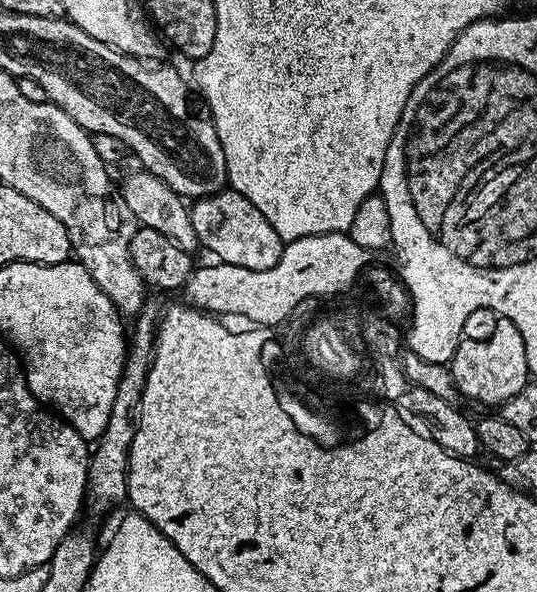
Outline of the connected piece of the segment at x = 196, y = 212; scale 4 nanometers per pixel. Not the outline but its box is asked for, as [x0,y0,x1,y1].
[190,188,285,270]

